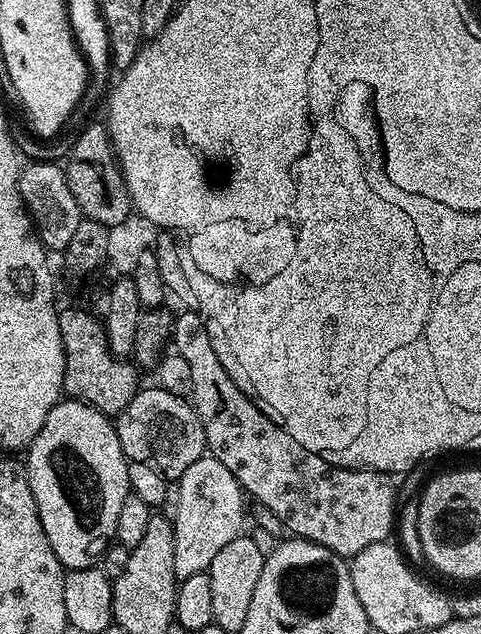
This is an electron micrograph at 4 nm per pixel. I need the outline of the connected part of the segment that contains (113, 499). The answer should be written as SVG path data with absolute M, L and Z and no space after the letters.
M64 398L53 409L49 409L49 417L45 417L41 433L37 433L30 447L26 448L25 466L29 489L32 490L45 536L49 539L53 553L67 571L96 566L103 558L105 549L115 539L117 517L131 489L128 462L115 432L114 422L80 399Z

